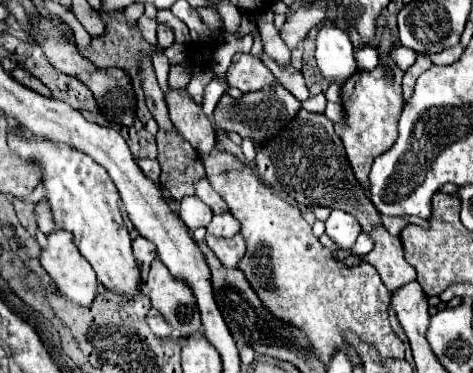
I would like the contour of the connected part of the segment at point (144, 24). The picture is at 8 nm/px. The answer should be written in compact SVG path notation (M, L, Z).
M142 16L142 18L138 20L138 30L140 30L142 38L144 38L152 48L156 46L156 26L158 26L156 18L146 18L146 16Z

